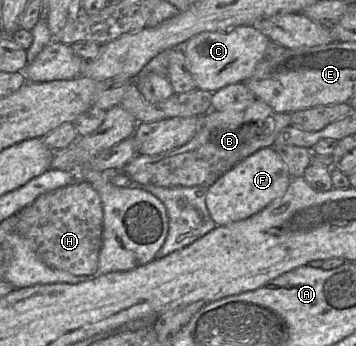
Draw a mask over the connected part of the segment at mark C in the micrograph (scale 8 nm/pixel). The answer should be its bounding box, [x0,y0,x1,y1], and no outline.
[181,25,269,93]

